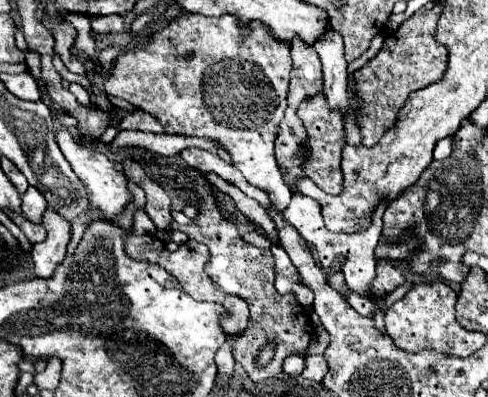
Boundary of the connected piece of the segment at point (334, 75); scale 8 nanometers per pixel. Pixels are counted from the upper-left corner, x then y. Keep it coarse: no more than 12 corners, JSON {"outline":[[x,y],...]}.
{"outline":[[327,26],[313,46],[323,64],[323,94],[347,114],[343,38]]}

